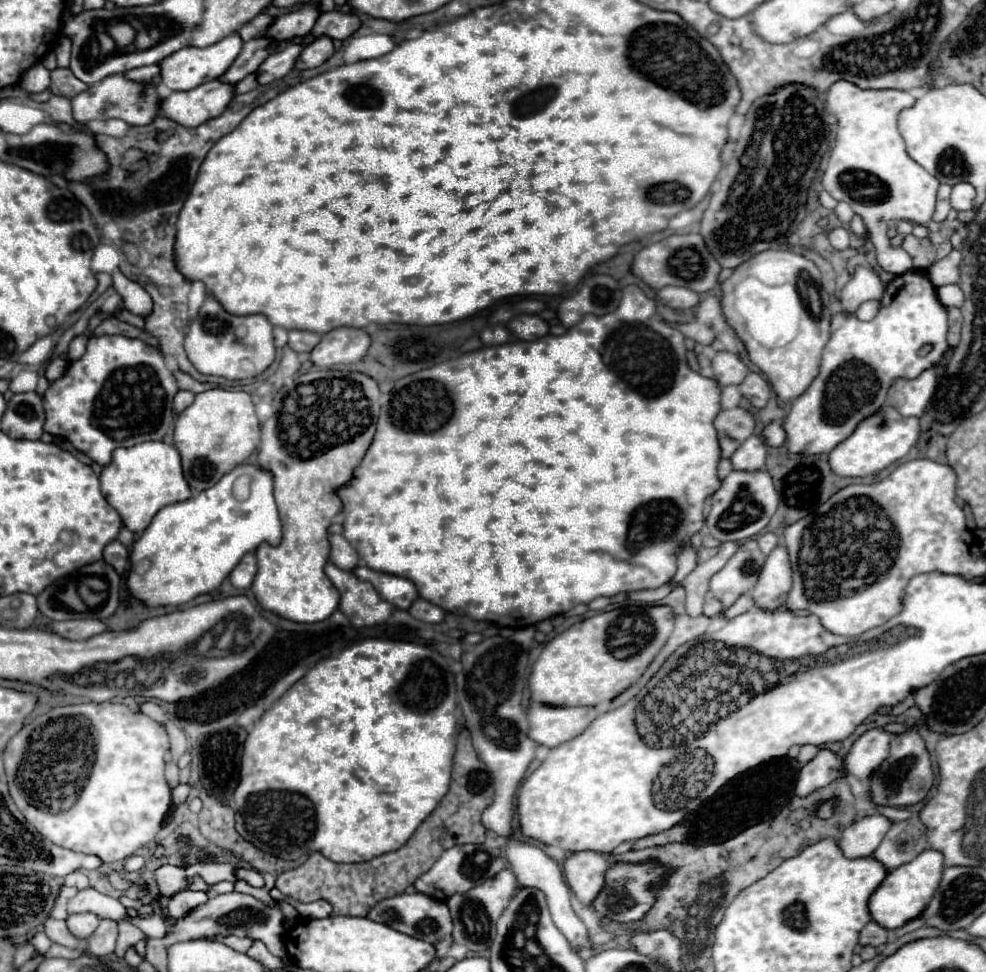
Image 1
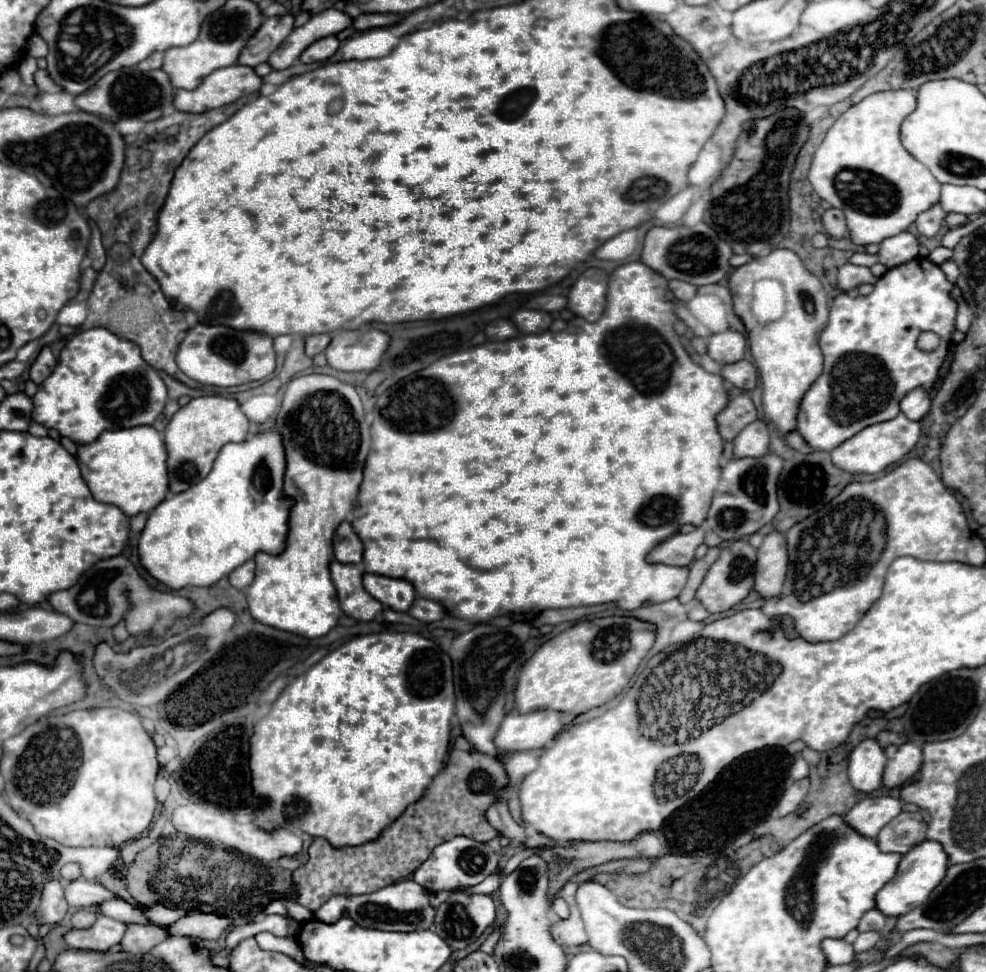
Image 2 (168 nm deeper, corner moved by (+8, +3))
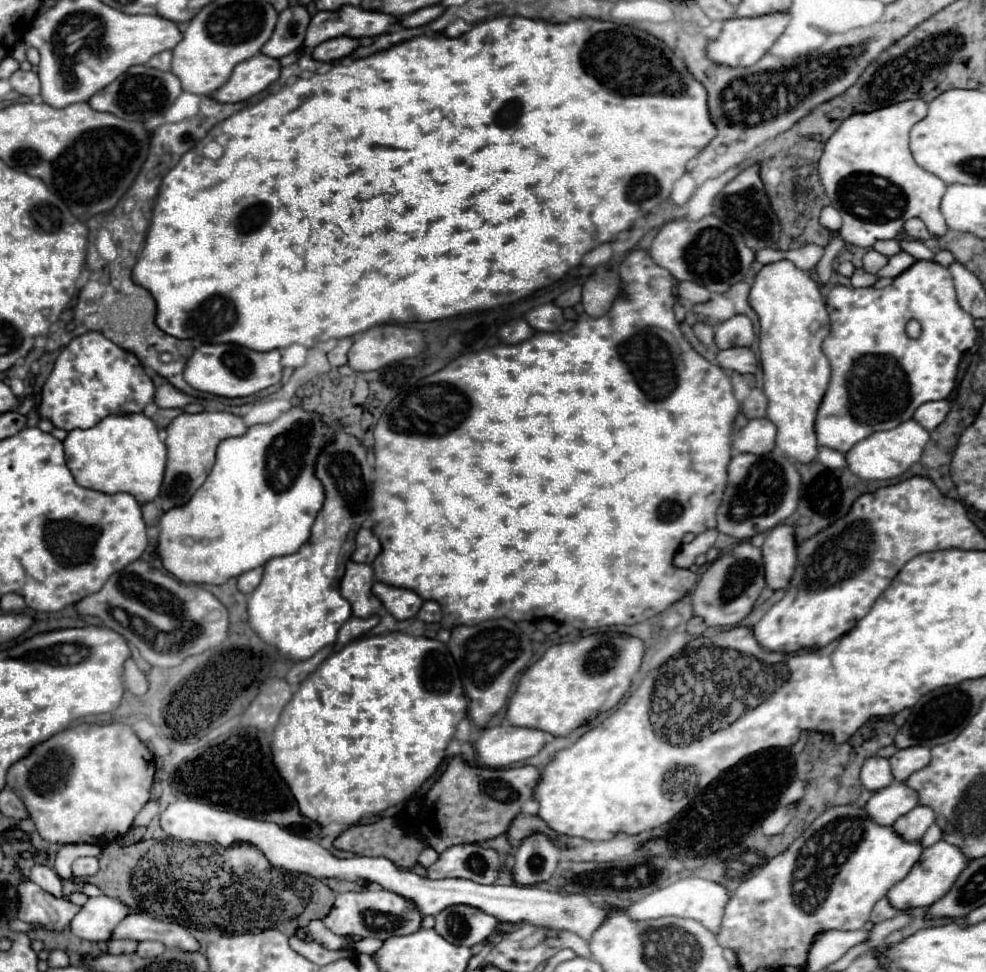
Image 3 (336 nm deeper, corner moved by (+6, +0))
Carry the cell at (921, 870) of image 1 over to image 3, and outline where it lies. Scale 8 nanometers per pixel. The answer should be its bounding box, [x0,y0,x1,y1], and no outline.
[887,840,967,910]

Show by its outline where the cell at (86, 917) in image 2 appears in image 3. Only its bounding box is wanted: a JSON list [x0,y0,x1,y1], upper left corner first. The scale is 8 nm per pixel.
[69,894,131,942]

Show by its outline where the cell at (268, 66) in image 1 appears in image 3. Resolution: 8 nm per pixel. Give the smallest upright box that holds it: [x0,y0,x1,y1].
[303,6,399,52]

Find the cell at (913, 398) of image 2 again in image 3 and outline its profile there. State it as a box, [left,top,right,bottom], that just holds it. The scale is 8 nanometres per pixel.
[913,400,951,432]

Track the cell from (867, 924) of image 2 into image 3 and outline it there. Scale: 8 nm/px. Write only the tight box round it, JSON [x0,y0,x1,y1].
[871,898,897,924]

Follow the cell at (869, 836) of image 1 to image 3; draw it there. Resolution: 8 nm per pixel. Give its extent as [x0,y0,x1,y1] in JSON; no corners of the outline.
[867,782,919,826]

